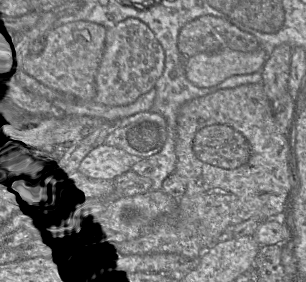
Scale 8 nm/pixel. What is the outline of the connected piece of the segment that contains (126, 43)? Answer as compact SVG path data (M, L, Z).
M127 18L106 31L104 52L95 75L93 102L124 106L155 87L164 69L164 50L152 30L137 18Z

